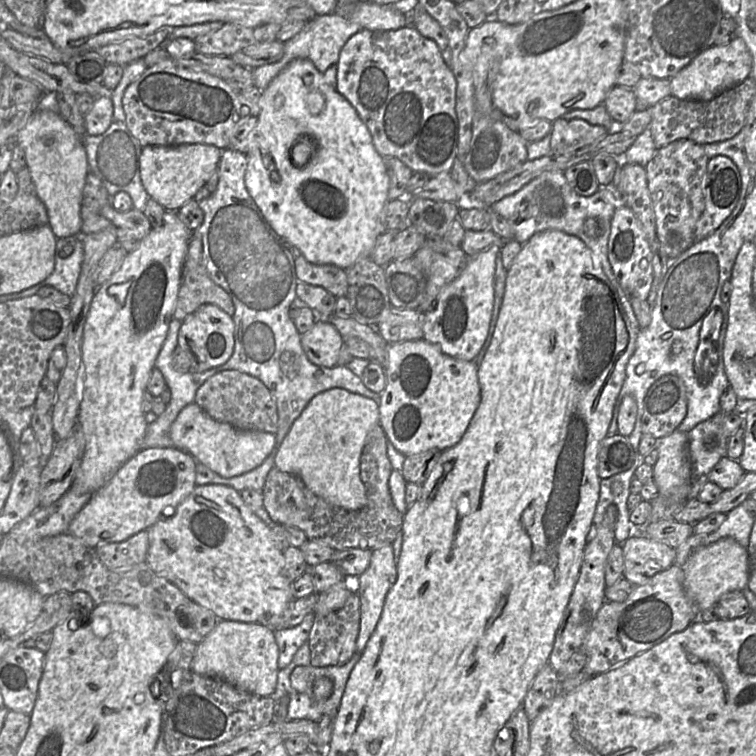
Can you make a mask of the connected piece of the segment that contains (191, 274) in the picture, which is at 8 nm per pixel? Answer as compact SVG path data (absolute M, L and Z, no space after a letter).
M194 230L188 245L173 318L183 321L203 304L216 305L231 317L234 314L235 309L230 295L207 274L202 237Z

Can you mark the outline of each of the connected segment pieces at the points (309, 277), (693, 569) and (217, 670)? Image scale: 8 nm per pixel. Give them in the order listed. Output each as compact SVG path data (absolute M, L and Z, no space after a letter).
M295 249L292 253L295 258L295 271L298 280L310 285L320 286L335 298L347 295L348 280L344 269L334 265L310 263Z
M727 537L694 550L681 567L684 571L684 589L699 612L713 608L729 592L747 588L750 559L747 548Z
M218 620L215 628L197 644L191 670L218 678L239 691L256 696L271 696L277 684L279 650L274 631L260 623Z

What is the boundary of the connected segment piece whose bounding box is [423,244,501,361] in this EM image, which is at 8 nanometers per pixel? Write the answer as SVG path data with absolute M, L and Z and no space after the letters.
M493 244L469 257L461 273L442 288L434 307L425 313L423 339L437 345L443 353L473 361L480 352L493 314L496 258L500 249L501 246Z

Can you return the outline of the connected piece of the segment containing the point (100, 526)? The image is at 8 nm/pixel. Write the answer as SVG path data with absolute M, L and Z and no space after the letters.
M176 447L141 449L127 461L84 505L71 521L68 532L84 544L96 548L101 544L123 542L131 536L153 526L161 517L175 509L194 490L197 461Z

